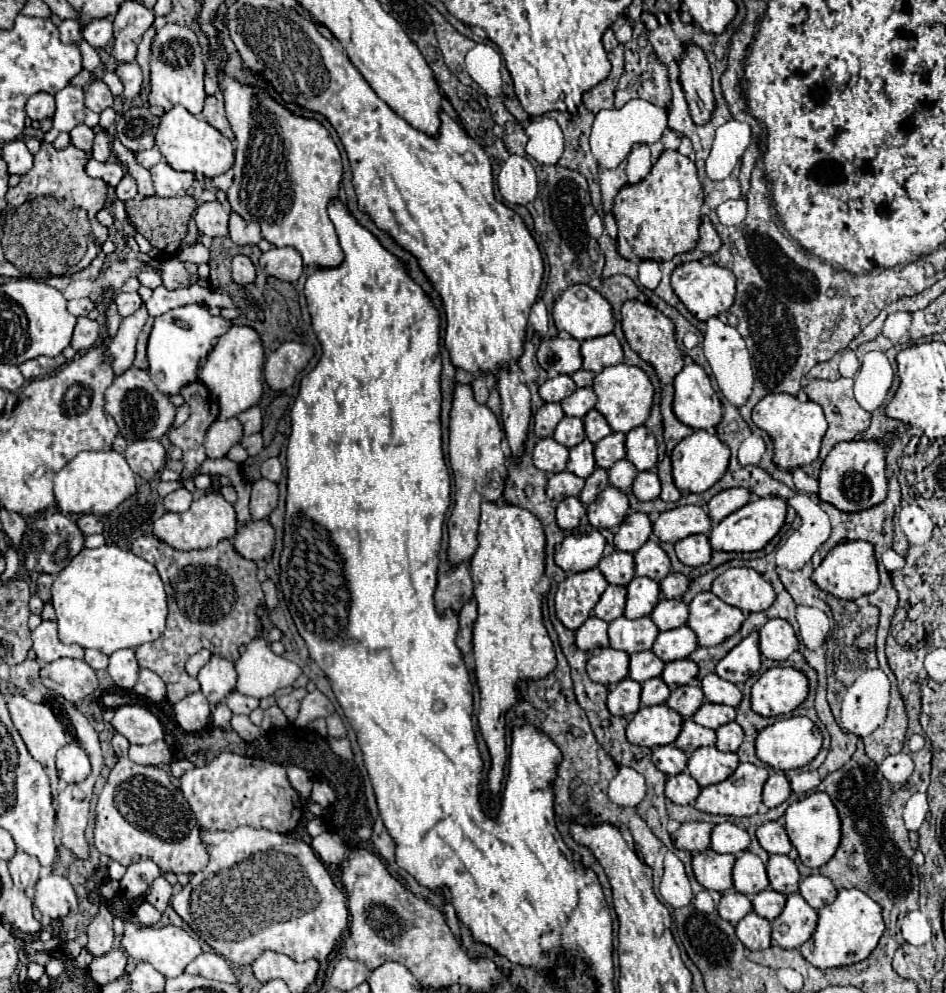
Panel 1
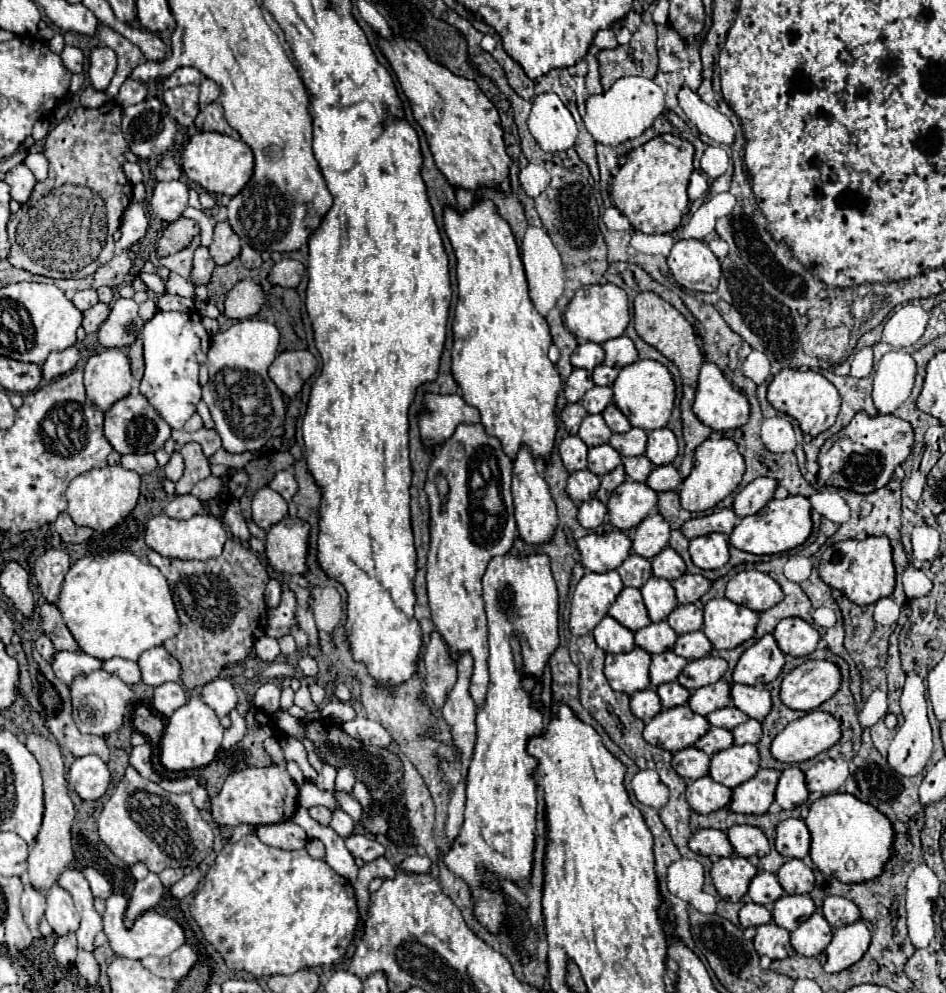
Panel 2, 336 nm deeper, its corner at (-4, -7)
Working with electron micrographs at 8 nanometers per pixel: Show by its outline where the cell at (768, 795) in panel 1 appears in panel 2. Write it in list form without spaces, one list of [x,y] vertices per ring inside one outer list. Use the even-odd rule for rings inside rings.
[[[786,768],[778,780],[776,802],[782,810],[792,810],[808,800],[808,788],[800,768]]]

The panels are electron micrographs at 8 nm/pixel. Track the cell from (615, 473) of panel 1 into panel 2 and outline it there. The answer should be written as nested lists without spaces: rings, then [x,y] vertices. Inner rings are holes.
[[[634,456],[634,458],[622,458],[622,464],[624,464],[624,470],[626,474],[634,480],[634,482],[646,482],[650,470],[652,470],[652,464],[650,460],[646,460],[646,456]]]

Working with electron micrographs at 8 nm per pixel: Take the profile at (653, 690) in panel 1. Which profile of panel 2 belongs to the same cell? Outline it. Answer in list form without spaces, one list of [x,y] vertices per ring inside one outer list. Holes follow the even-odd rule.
[[[668,682],[668,684],[660,684],[658,686],[658,696],[662,702],[662,708],[674,708],[674,706],[682,706],[688,702],[690,692],[686,688],[682,688],[678,682]]]

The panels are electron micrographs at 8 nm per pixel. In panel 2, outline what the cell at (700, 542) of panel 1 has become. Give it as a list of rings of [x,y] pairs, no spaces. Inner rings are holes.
[[[706,534],[690,540],[690,556],[692,562],[702,570],[716,570],[722,568],[730,554],[728,554],[728,536],[726,534]]]

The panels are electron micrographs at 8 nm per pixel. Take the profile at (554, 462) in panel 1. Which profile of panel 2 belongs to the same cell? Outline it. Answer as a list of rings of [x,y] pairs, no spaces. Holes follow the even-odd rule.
[[[568,436],[560,442],[558,446],[562,464],[568,472],[576,472],[576,470],[584,470],[586,468],[586,454],[588,454],[588,446],[578,438],[578,436]]]

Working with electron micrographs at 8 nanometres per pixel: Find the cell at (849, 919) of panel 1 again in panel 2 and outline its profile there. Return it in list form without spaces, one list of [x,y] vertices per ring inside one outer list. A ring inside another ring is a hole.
[[[858,920],[854,924],[834,928],[832,942],[816,958],[828,974],[842,972],[864,956],[864,952],[870,946],[870,940],[872,940],[870,930],[866,928],[866,924],[862,920]]]

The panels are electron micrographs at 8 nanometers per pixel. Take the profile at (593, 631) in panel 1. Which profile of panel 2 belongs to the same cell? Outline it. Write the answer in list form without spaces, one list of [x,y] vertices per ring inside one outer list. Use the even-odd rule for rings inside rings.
[[[606,616],[596,628],[594,628],[594,640],[598,648],[604,652],[630,652],[634,648],[634,632],[624,628],[614,618]]]

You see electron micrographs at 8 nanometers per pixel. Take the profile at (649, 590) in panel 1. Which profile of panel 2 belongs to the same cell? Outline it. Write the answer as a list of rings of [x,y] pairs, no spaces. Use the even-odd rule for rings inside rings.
[[[654,576],[642,586],[642,598],[652,622],[666,620],[668,614],[678,606],[672,584],[668,580]]]

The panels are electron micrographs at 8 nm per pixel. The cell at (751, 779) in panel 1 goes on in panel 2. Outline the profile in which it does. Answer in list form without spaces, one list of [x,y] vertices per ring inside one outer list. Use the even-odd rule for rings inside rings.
[[[758,770],[756,776],[732,790],[732,800],[726,808],[736,814],[766,814],[774,802],[778,778],[778,770]]]

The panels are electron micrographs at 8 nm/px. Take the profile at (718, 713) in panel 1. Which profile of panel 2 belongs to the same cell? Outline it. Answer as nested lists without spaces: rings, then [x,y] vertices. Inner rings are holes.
[[[726,706],[726,708],[720,708],[720,710],[714,710],[712,714],[706,716],[708,722],[712,726],[718,726],[718,728],[726,728],[726,730],[732,730],[736,728],[738,724],[744,724],[748,720],[748,716],[744,712],[740,712],[736,706]]]

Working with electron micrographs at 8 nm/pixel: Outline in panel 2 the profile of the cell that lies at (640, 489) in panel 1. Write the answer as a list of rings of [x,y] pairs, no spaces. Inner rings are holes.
[[[668,464],[668,466],[658,466],[650,472],[646,484],[654,490],[654,492],[668,492],[668,490],[676,490],[680,486],[680,474],[678,470]]]

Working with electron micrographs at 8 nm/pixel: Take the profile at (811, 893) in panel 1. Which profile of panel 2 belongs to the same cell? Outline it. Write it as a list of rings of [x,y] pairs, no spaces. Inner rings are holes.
[[[828,896],[822,904],[822,914],[830,926],[846,926],[860,920],[860,910],[844,896]]]

